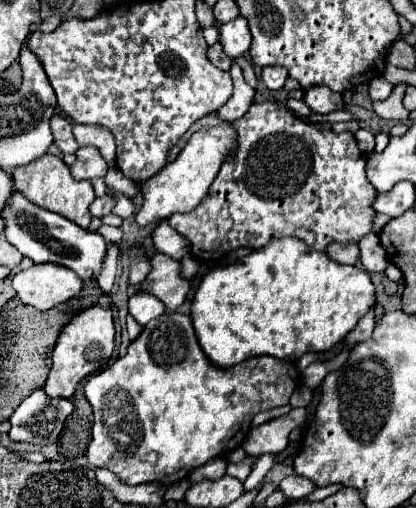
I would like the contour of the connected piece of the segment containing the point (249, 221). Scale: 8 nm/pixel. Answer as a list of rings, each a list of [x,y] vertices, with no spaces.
[[[271,101],[253,103],[241,119],[231,121],[229,125],[237,133],[237,147],[223,161],[207,197],[191,213],[177,213],[169,217],[169,225],[191,243],[195,257],[219,257],[239,247],[261,249],[283,237],[299,237],[311,249],[325,251],[331,243],[359,241],[365,233],[373,231],[371,221],[375,217],[373,201],[377,191],[365,177],[367,157],[363,157],[351,131],[333,133],[331,129],[323,129],[291,113],[285,105]]]

